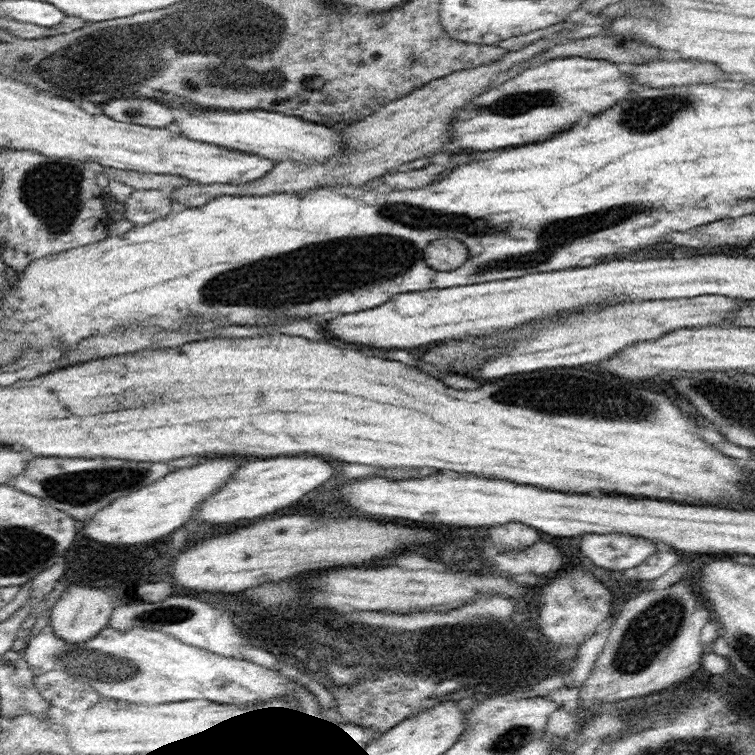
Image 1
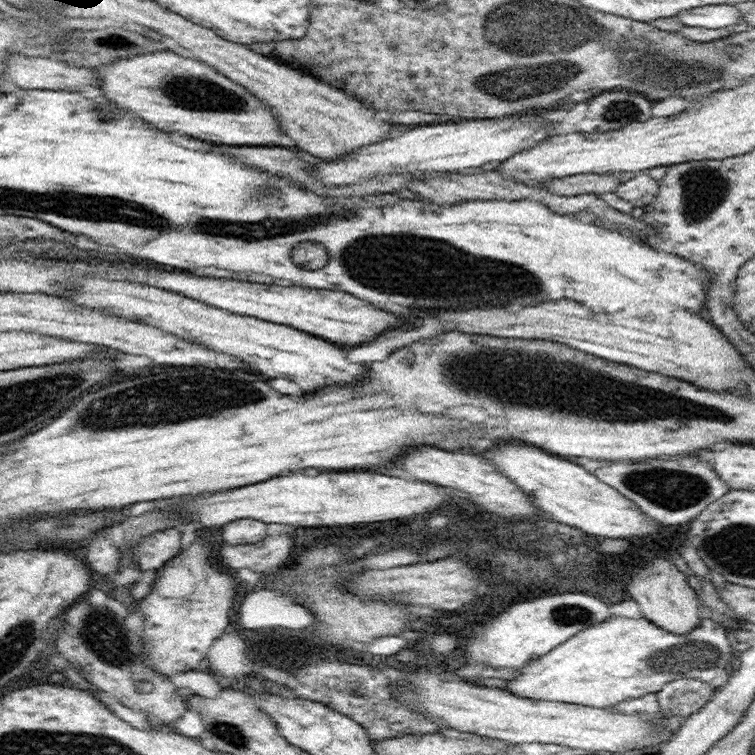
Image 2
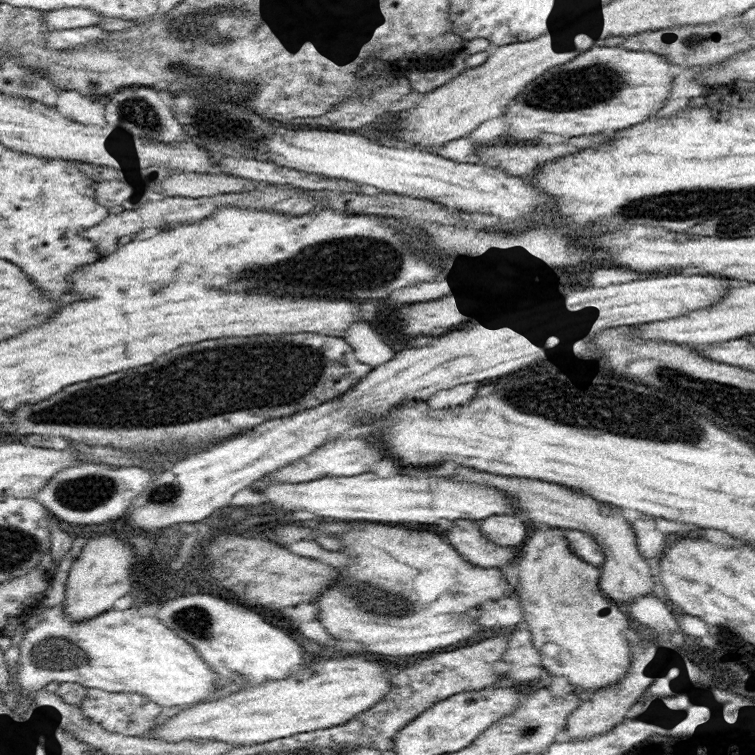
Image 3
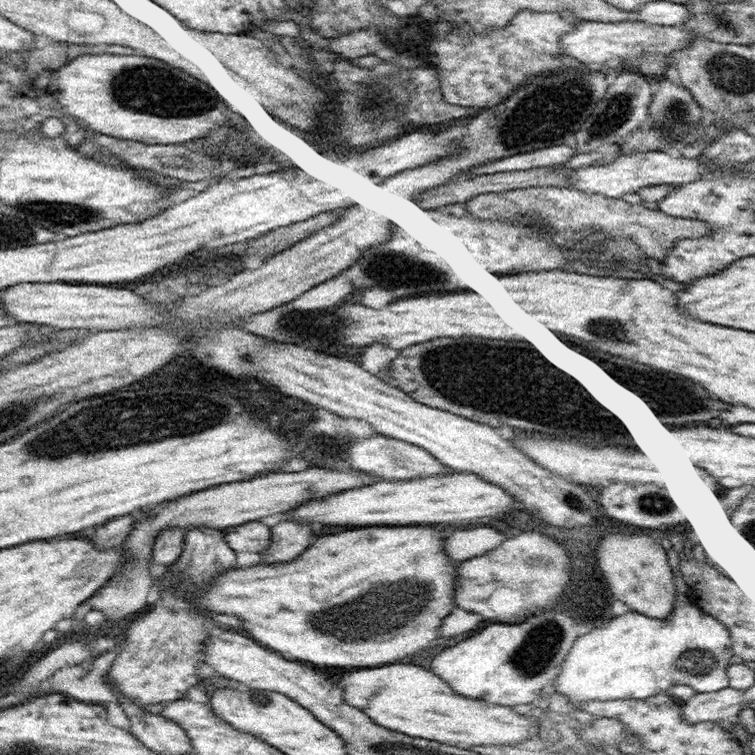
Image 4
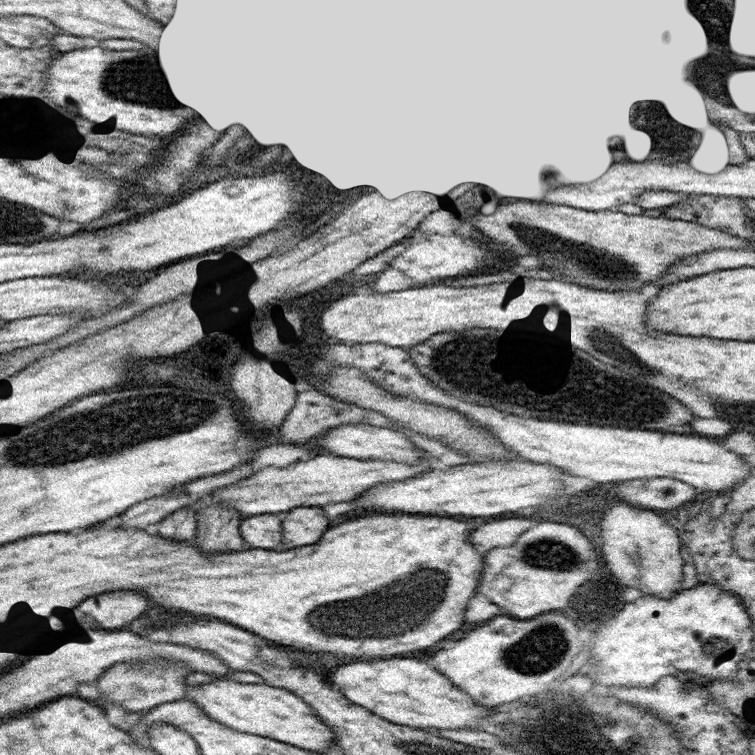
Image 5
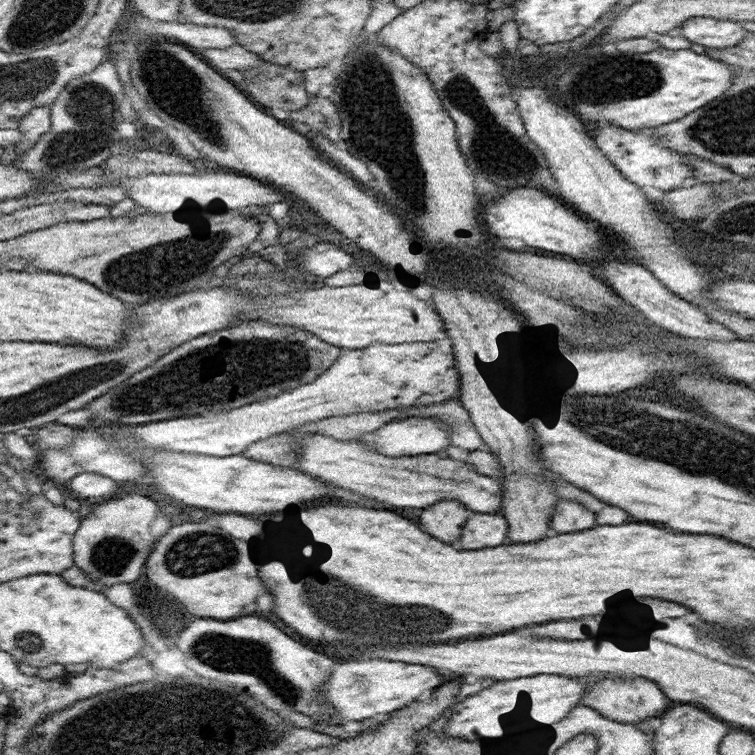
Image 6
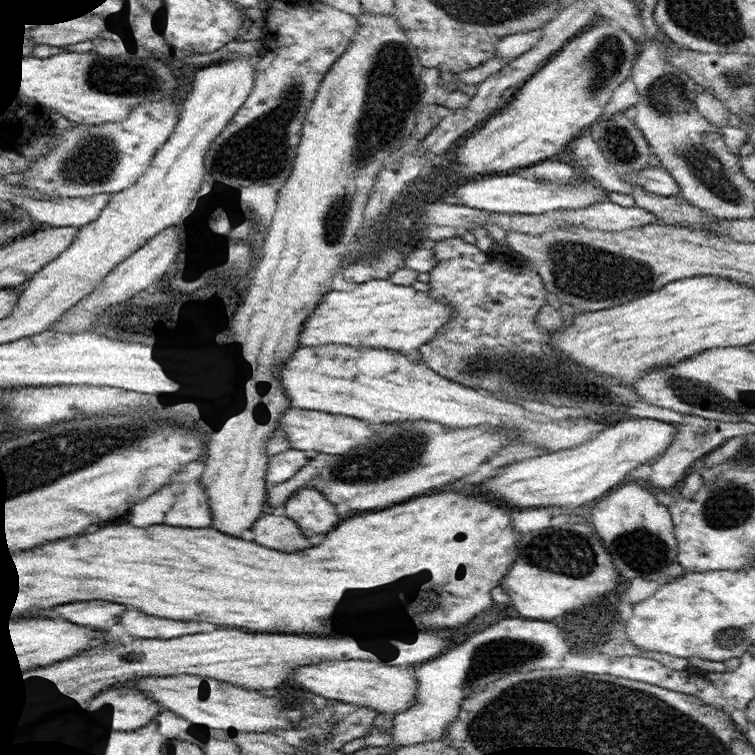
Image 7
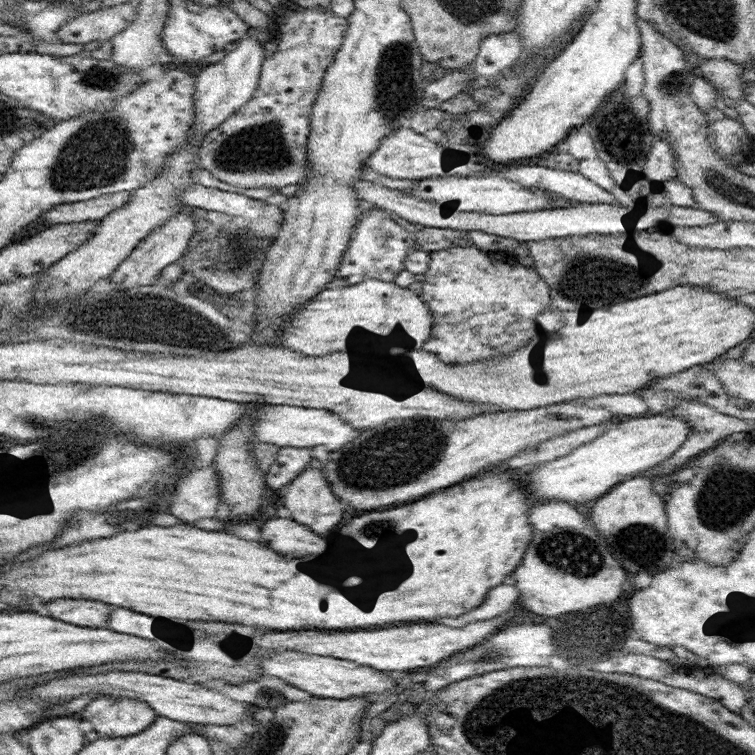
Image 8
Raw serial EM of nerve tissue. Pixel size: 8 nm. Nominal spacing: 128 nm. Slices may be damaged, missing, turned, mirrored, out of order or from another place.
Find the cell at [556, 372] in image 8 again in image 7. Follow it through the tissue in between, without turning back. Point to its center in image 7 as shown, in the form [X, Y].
[691, 315]

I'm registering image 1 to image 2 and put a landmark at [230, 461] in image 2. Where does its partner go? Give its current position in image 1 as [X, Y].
[524, 461]

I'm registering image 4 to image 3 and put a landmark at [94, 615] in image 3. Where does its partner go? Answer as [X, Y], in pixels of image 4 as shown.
[650, 626]

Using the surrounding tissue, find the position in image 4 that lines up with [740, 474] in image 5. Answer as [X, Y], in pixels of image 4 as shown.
[751, 462]

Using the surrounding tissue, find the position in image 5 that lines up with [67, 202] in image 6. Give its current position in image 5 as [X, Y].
[687, 202]

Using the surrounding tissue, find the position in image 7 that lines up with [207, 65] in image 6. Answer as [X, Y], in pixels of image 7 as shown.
[547, 65]

